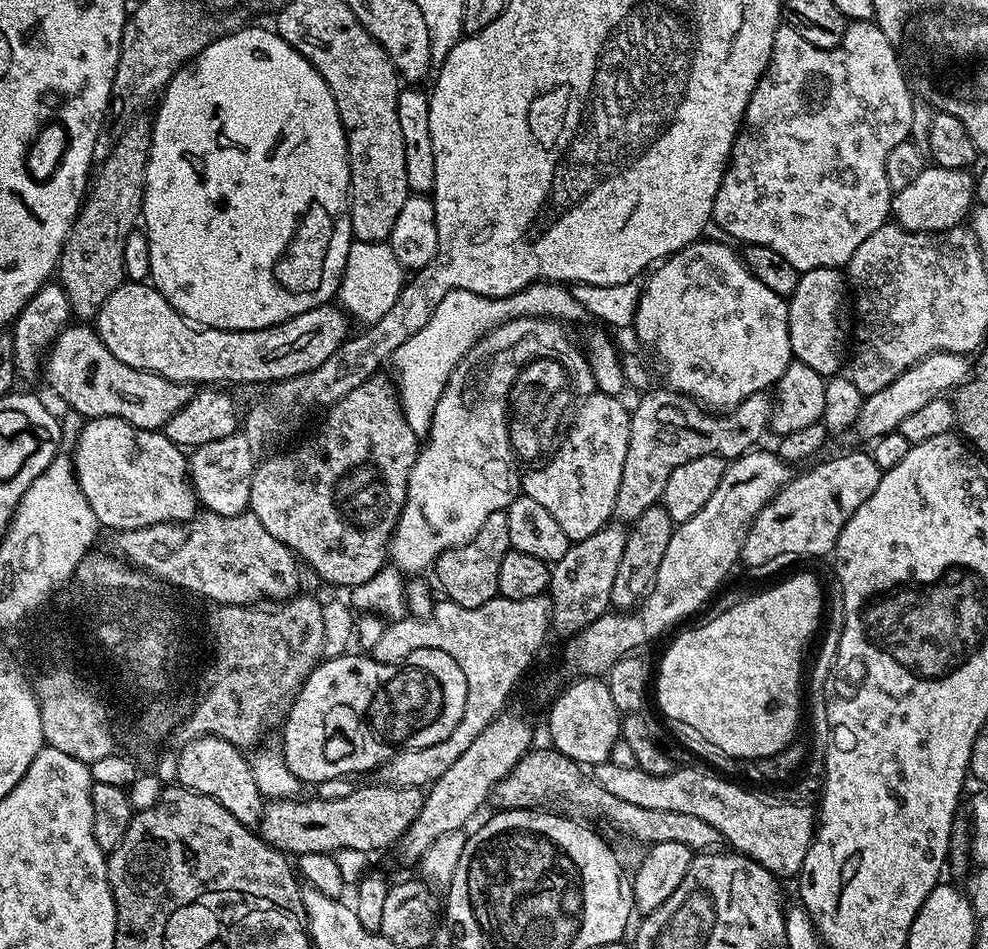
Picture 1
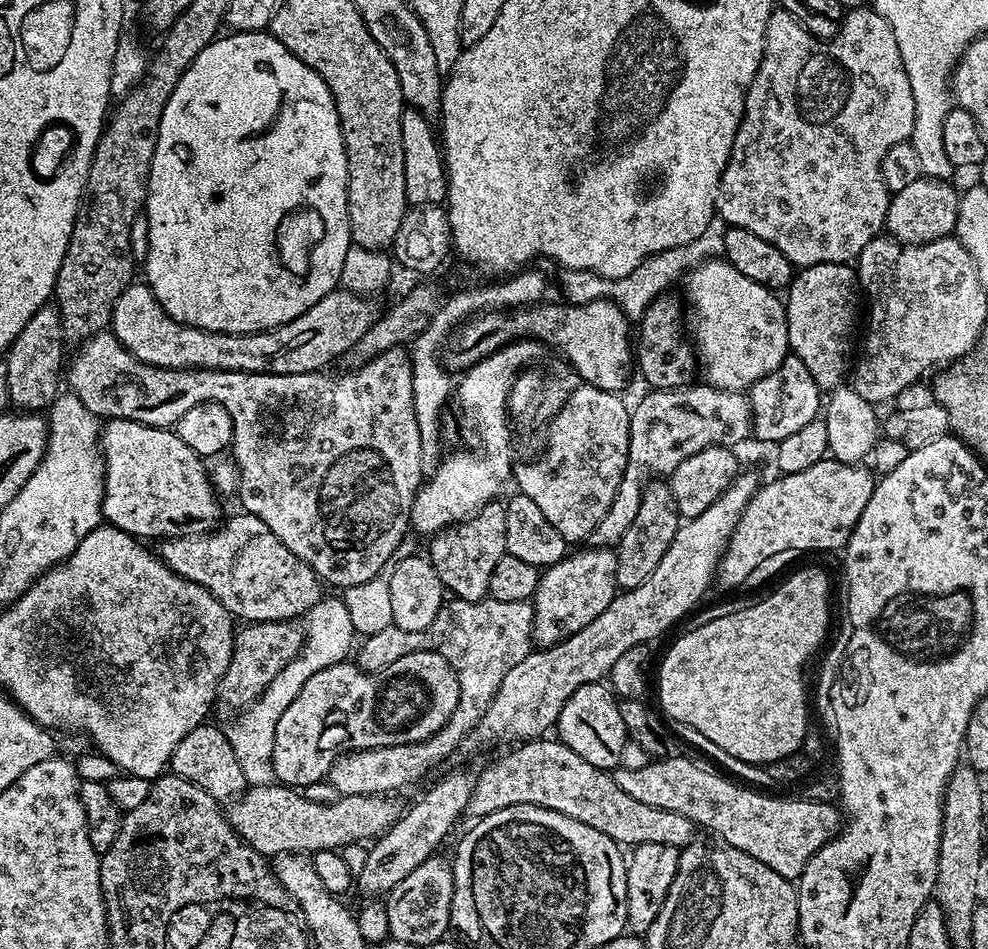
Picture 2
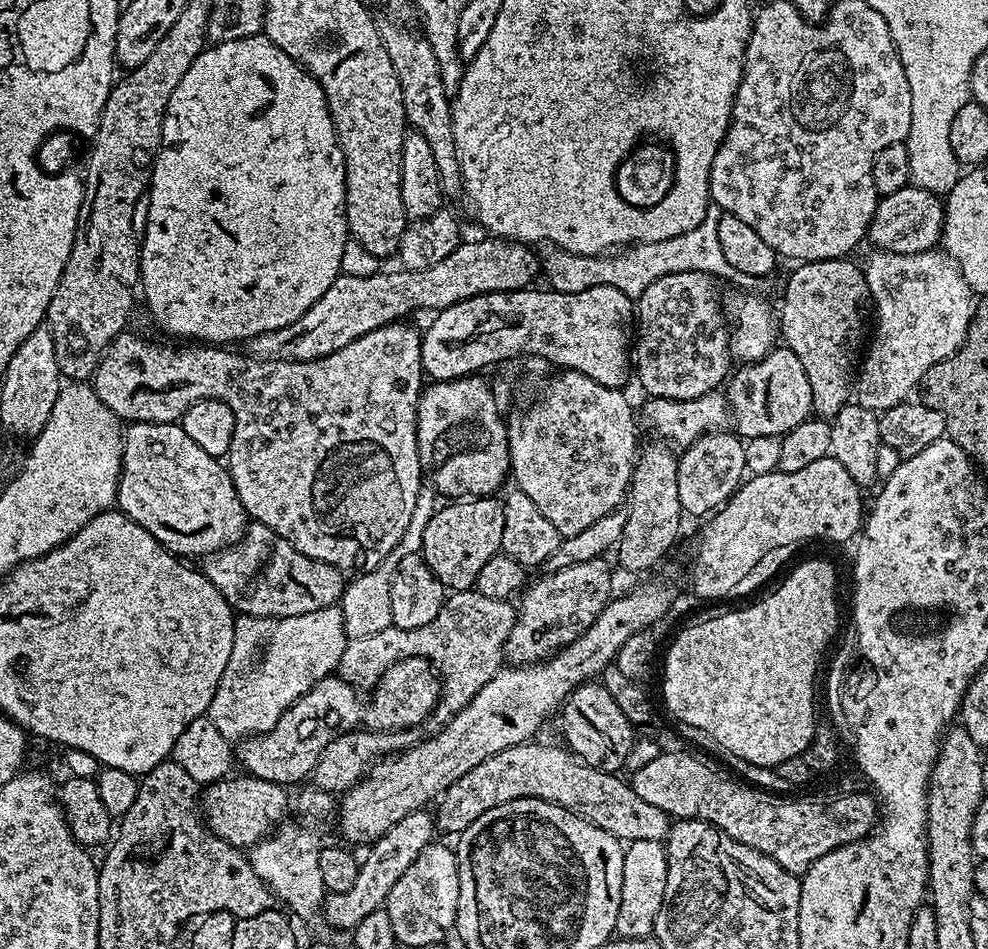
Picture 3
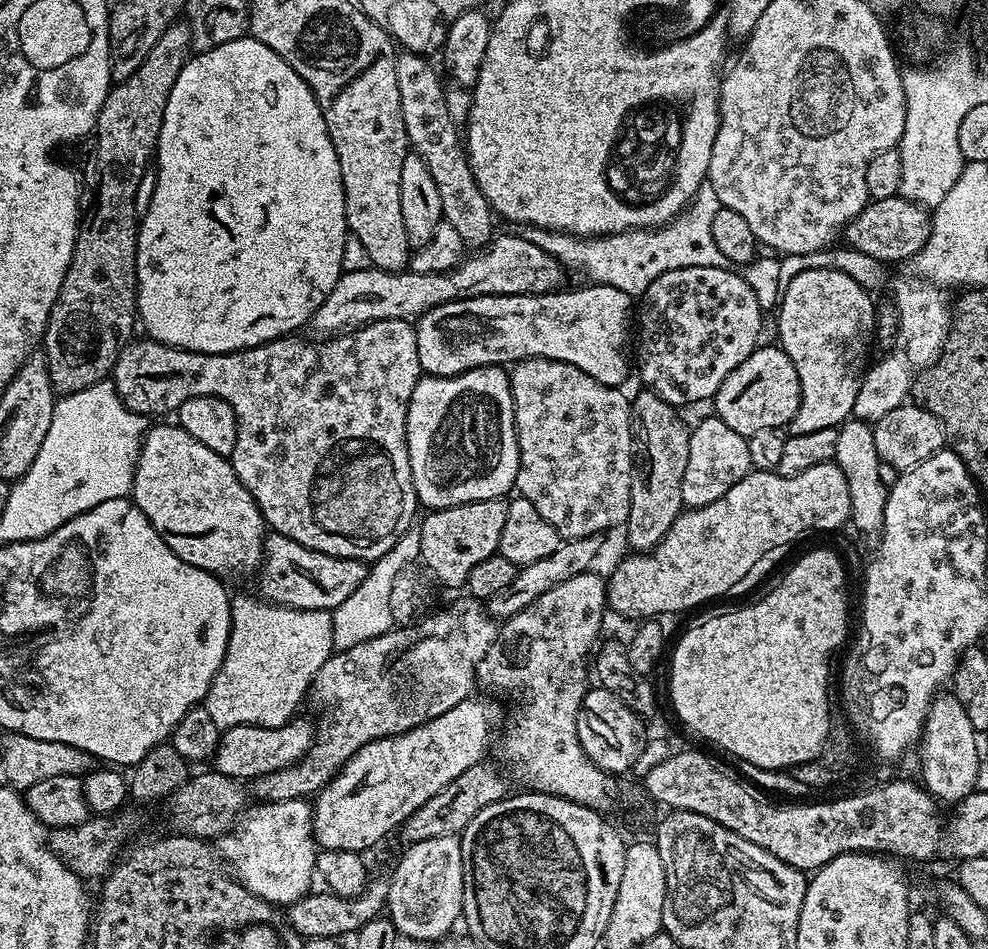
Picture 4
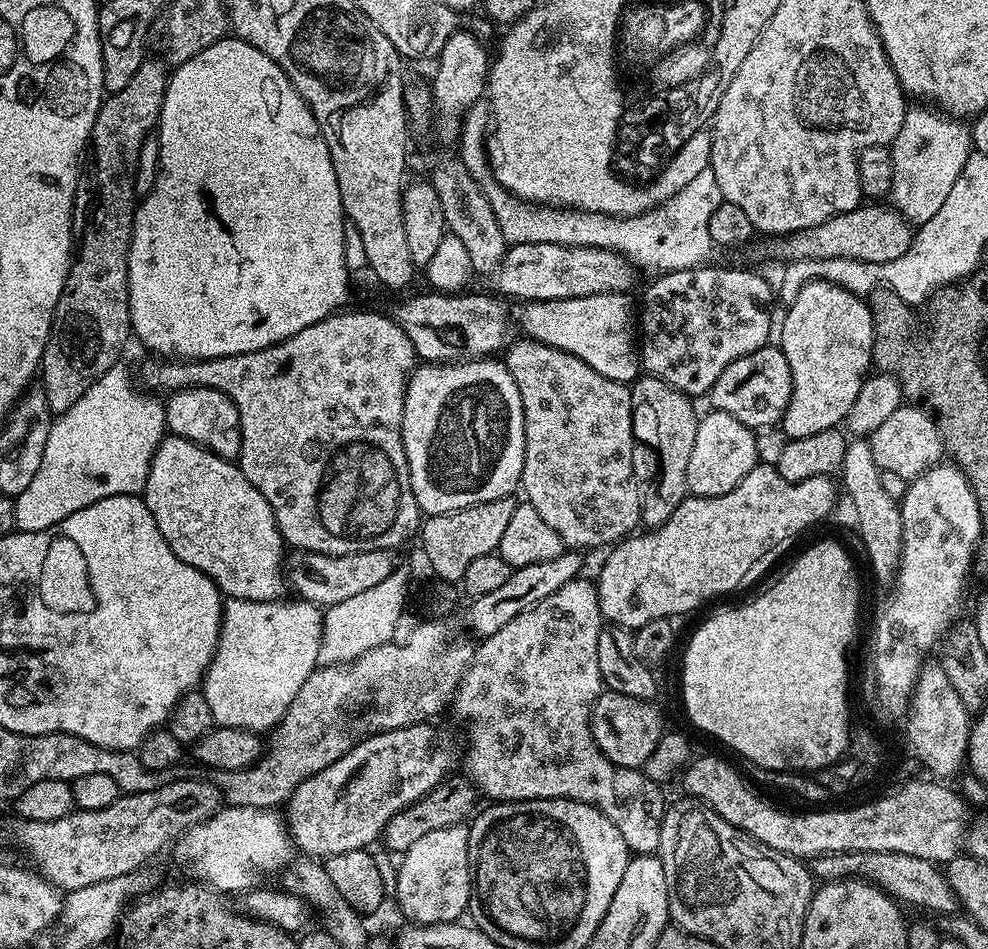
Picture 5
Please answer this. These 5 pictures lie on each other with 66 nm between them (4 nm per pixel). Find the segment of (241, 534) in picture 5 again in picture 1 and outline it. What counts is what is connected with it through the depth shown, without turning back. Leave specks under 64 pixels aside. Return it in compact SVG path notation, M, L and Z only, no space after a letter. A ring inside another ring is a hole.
M97 416L81 427L76 442L77 480L83 486L83 493L86 494L101 529L112 528L113 533L118 533L155 524L181 524L183 520L190 520L197 515L198 501L189 479L189 457L179 444L170 442L170 438L163 431L136 428L122 418Z

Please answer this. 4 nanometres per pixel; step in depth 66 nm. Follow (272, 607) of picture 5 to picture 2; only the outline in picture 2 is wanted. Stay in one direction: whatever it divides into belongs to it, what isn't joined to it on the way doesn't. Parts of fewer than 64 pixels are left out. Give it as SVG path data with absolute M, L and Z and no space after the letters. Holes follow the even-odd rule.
M325 595L321 598L306 614L302 627L304 645L300 647L300 652L269 682L262 695L237 715L241 716L237 718L236 724L224 728L230 746L234 746L238 766L242 766L242 774L249 785L271 784L276 780L272 769L272 755L278 718L282 718L290 702L300 698L302 686L306 686L306 682L310 682L310 678L314 678L318 670L326 670L326 666L345 663L351 657L348 656L351 652L353 655L354 645L358 640L358 633L350 620L350 612L339 595Z

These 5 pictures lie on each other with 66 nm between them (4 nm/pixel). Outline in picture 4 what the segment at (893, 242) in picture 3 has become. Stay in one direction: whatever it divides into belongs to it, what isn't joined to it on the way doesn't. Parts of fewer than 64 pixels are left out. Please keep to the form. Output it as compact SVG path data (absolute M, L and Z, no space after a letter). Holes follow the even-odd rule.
M899 194L881 200L872 200L845 226L842 233L842 240L853 252L861 252L871 258L879 260L881 265L896 264L899 260L911 261L926 246L926 238L930 238L932 229L932 217L929 209L923 208L920 204L915 204Z

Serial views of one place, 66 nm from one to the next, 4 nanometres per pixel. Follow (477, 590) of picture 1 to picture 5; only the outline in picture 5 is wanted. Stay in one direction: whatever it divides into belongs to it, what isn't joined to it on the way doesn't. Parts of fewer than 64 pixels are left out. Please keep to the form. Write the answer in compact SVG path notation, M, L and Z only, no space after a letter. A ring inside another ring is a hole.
M503 496L469 508L427 517L419 529L418 537L420 536L420 544L424 547L424 556L432 567L433 577L447 582L463 581L470 562L482 558L482 554L490 554L499 549L502 533L506 526L510 526L516 505L517 501L512 496Z

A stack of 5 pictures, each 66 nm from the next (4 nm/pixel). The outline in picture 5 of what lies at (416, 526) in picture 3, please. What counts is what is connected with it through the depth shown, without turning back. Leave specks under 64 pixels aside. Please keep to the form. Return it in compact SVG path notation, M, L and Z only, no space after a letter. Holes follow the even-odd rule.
M398 566L390 576L365 593L354 594L324 611L322 643L318 648L318 666L348 664L380 645L391 643L404 610L411 572Z

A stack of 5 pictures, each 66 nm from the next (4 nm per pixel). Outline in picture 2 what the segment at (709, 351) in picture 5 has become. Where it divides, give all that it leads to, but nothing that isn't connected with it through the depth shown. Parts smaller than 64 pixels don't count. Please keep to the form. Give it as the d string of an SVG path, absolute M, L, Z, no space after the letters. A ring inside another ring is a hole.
M661 294L648 303L644 317L638 321L640 341L634 344L634 364L638 369L638 376L648 383L649 389L658 388L687 388L698 376L698 352L695 347L680 348L680 304L669 294Z

